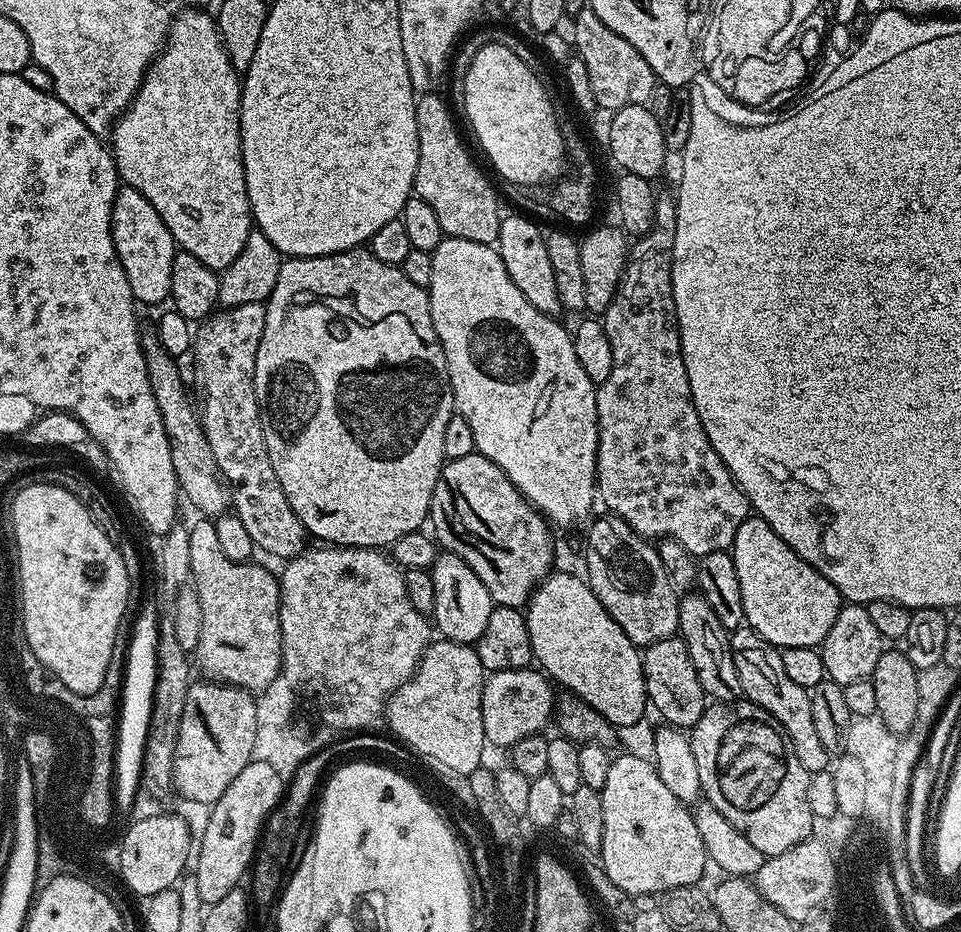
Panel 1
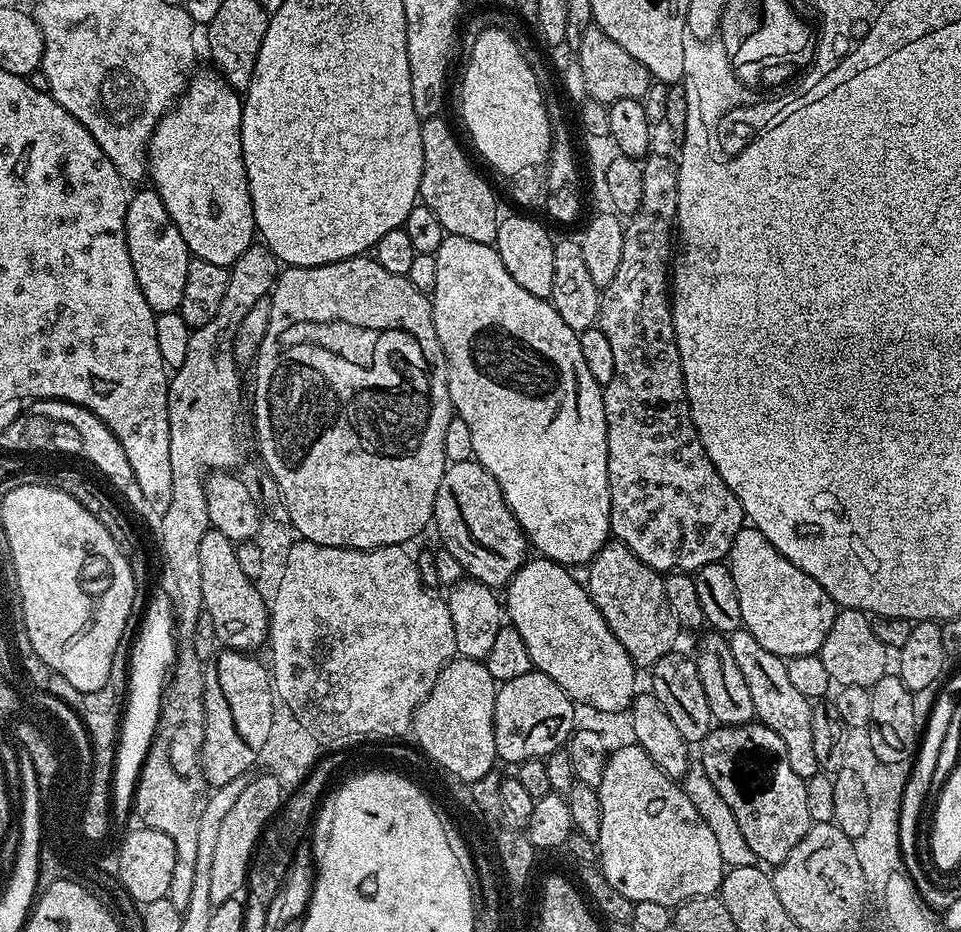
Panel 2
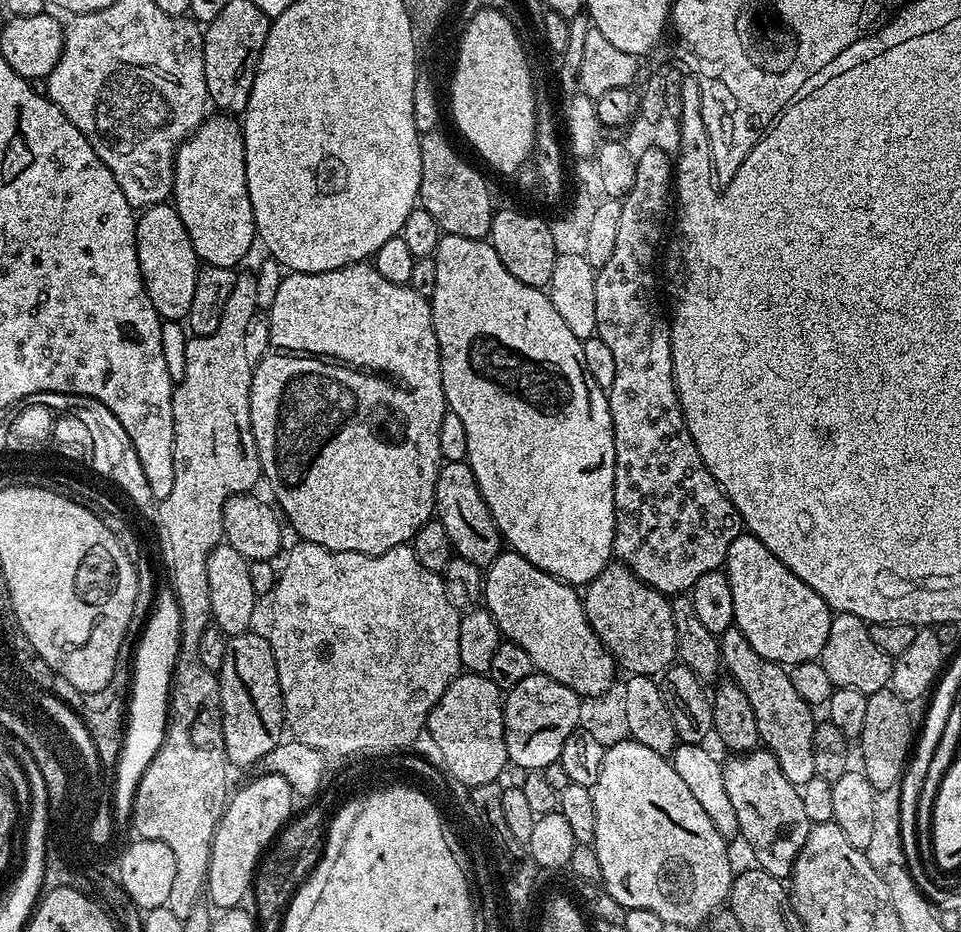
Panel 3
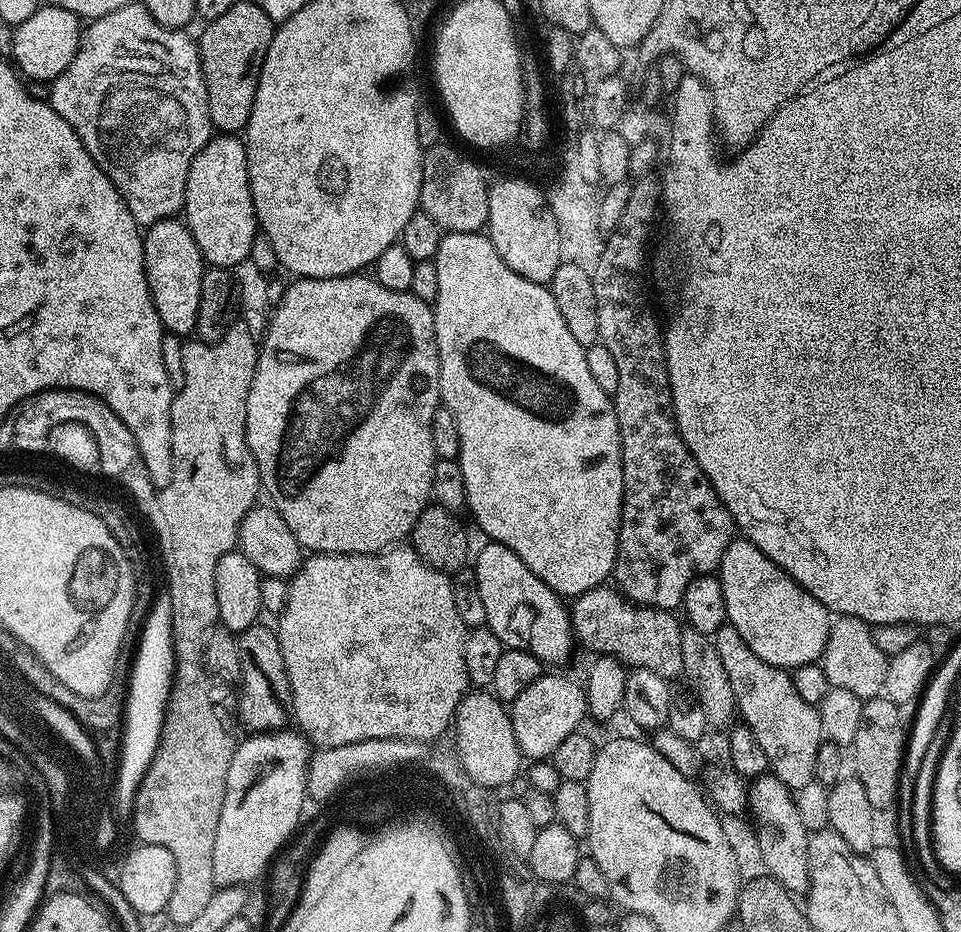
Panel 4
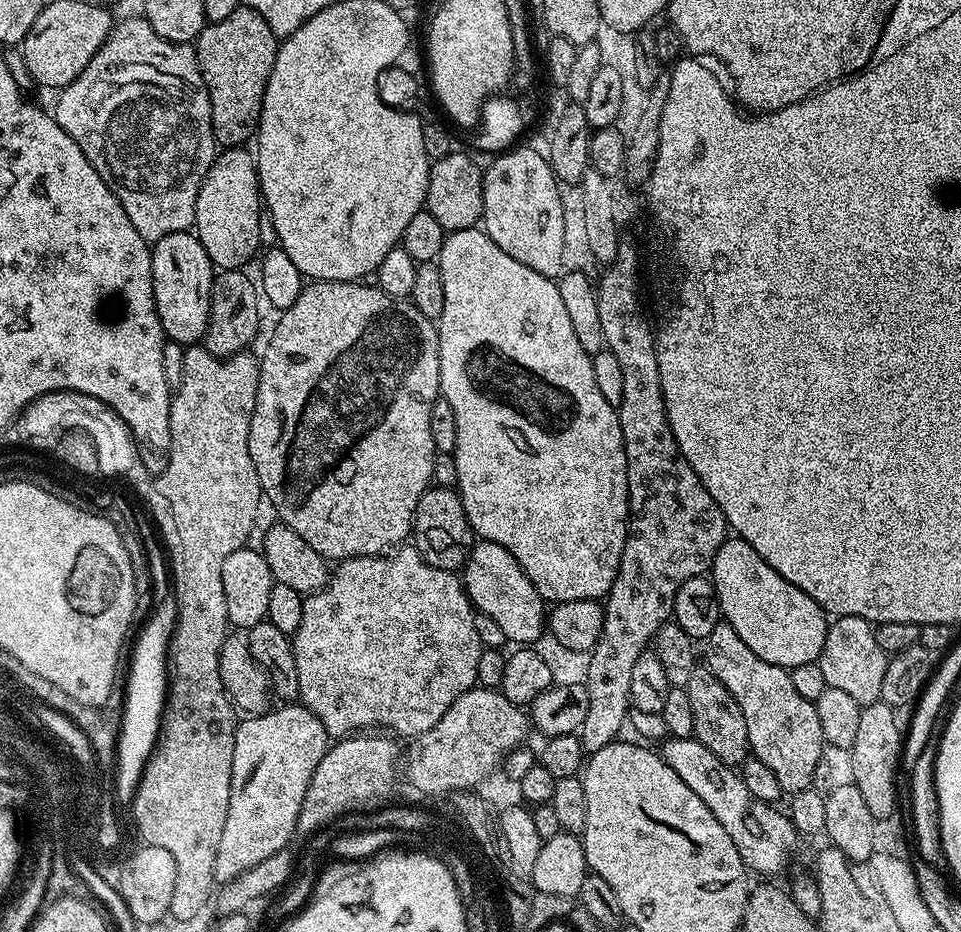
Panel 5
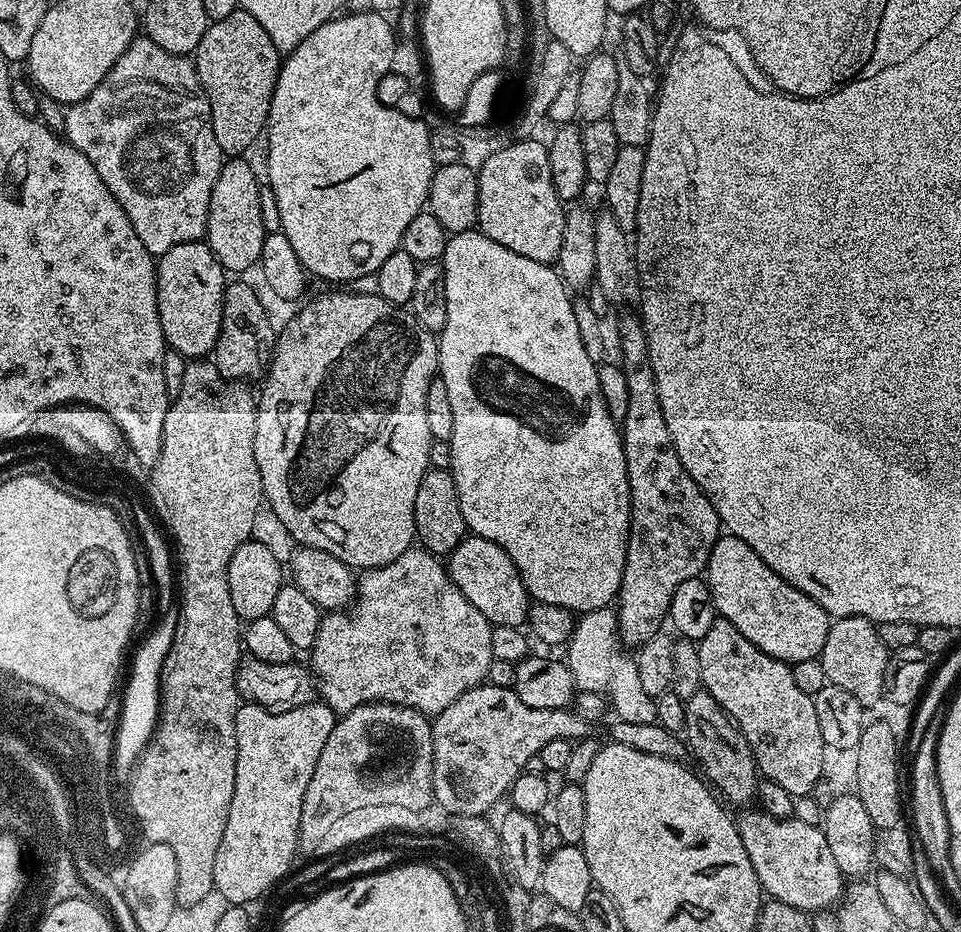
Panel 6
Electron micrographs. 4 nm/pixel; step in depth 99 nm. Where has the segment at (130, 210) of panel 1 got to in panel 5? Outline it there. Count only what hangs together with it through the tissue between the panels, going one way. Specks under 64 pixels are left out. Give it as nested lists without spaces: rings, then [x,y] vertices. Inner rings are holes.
[[[191,231],[166,234],[166,238],[151,245],[151,250],[154,306],[165,337],[183,346],[199,345],[210,322],[210,290],[214,275],[212,259]]]

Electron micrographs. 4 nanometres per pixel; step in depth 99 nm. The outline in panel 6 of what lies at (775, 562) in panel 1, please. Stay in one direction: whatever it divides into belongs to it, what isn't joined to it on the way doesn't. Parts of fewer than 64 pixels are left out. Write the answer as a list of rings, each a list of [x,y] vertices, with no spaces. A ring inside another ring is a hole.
[[[724,534],[716,541],[714,550],[710,550],[706,579],[717,613],[730,621],[742,635],[750,638],[750,642],[754,642],[758,650],[791,666],[803,660],[817,659],[822,646],[826,646],[826,634],[830,623],[828,613],[822,610],[818,602],[802,594],[802,590],[790,586],[790,582],[774,574],[774,570],[770,570],[770,566],[766,566],[766,562],[762,562],[762,558],[758,558],[758,554],[754,554],[754,550],[750,550],[750,546],[746,546],[746,542],[742,542],[737,536]]]

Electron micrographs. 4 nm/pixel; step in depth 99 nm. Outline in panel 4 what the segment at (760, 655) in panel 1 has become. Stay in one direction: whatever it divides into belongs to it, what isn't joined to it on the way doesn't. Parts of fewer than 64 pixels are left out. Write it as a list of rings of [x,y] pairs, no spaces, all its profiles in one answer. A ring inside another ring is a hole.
[[[726,622],[722,625],[714,639],[730,687],[734,690],[739,719],[754,734],[754,738],[758,738],[758,746],[762,746],[762,751],[766,753],[771,775],[777,776],[786,787],[793,790],[806,786],[806,782],[815,779],[815,758],[820,745],[825,741],[817,705],[804,701],[798,690],[794,690],[792,677],[785,669],[770,666],[770,662],[762,662],[762,658],[758,658],[758,654],[746,646],[742,634],[738,634],[732,624]]]

